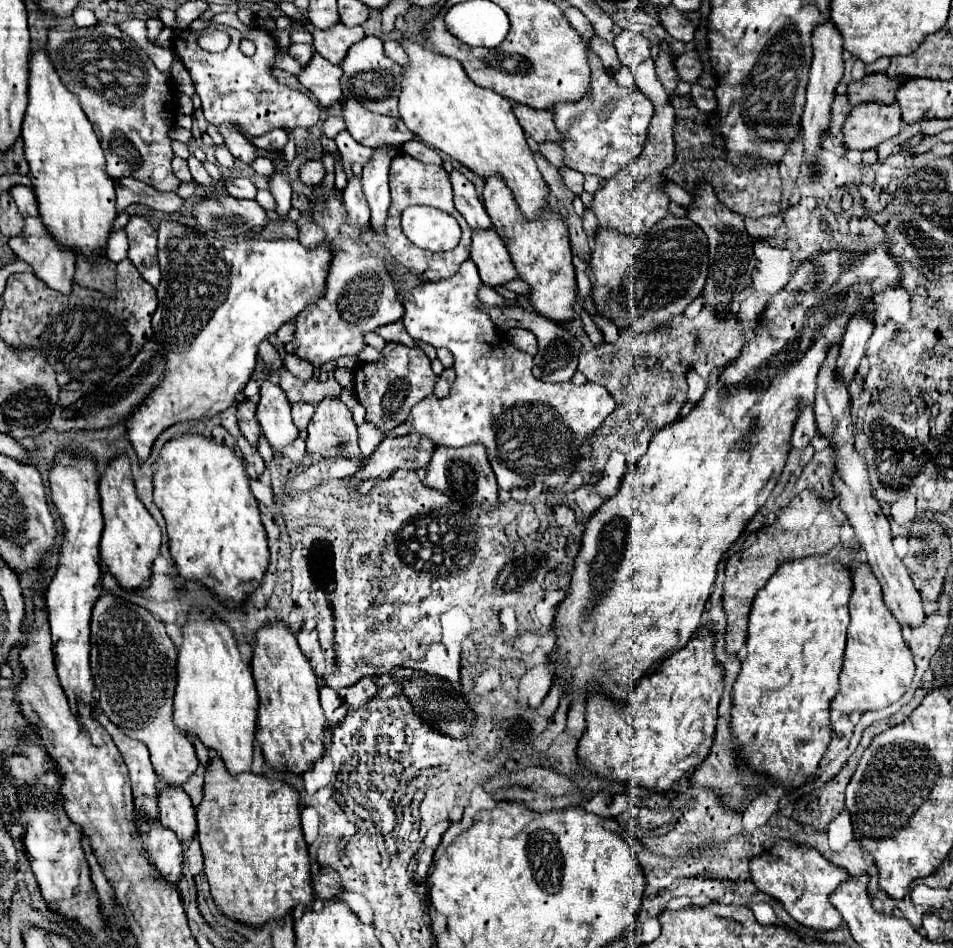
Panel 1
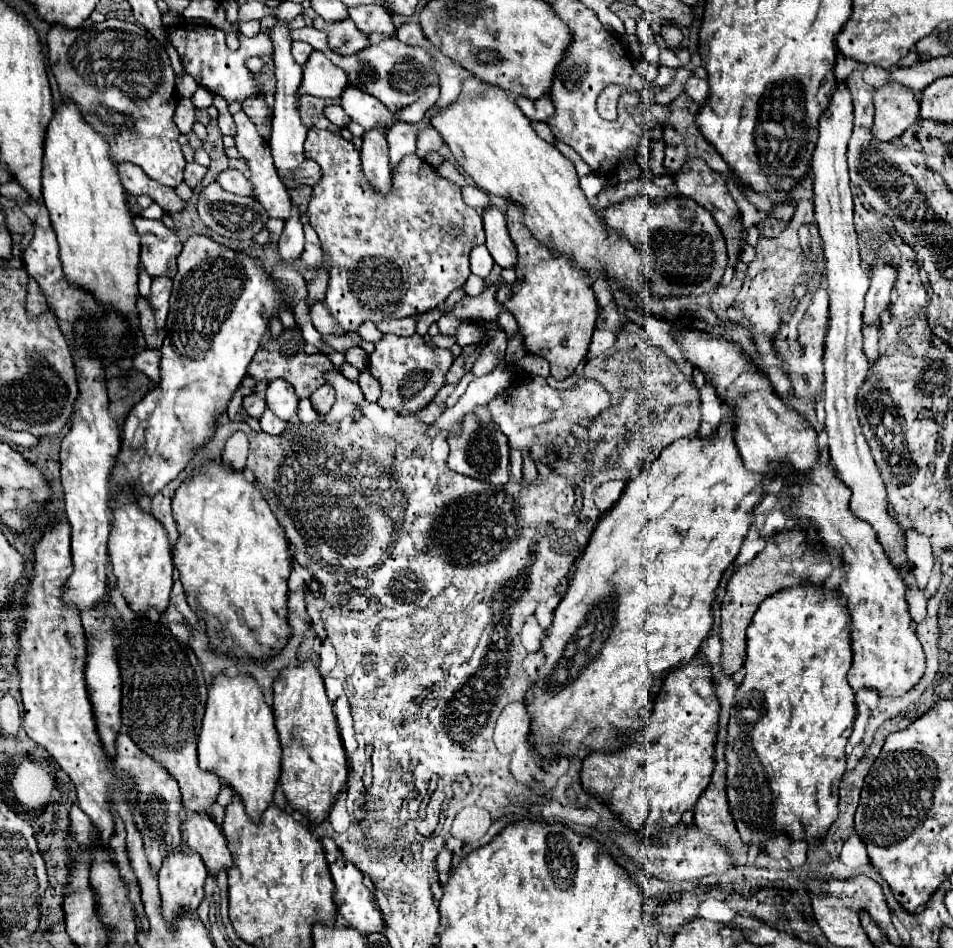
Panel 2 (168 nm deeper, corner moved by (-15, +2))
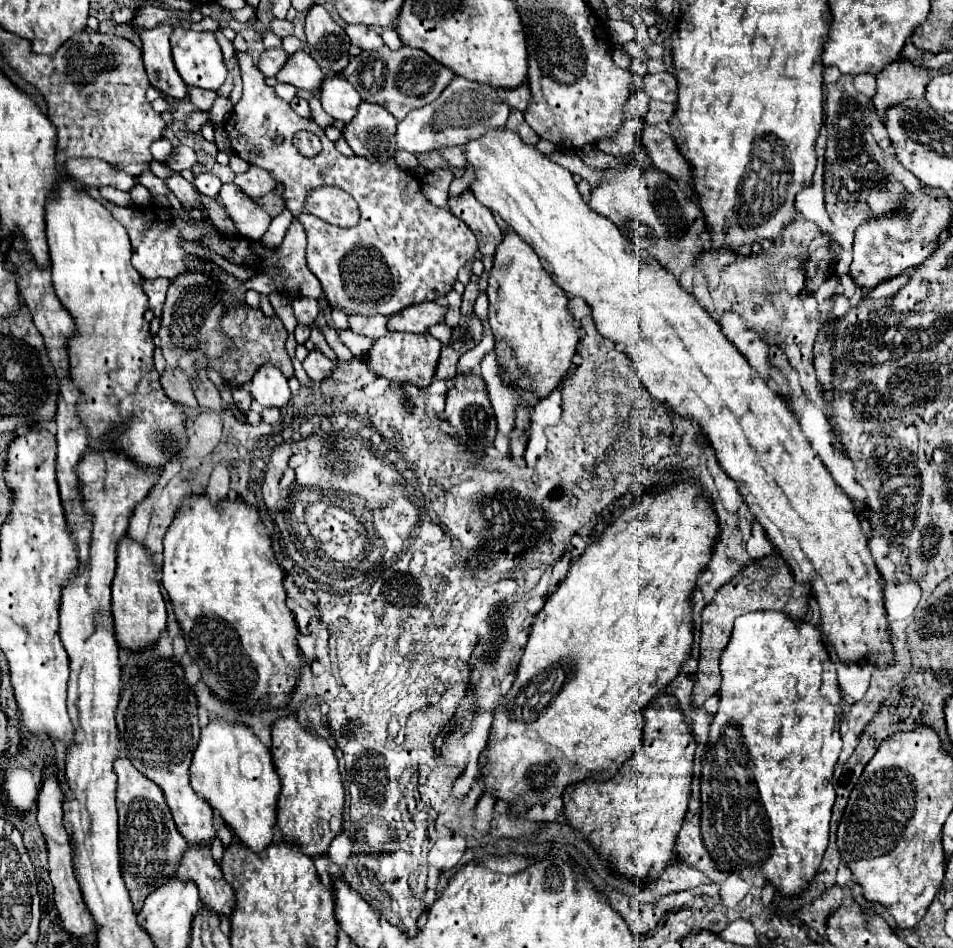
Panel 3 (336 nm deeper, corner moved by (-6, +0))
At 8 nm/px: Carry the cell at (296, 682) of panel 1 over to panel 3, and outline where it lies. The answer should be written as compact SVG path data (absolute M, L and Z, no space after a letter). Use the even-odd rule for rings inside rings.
M297 714L283 716L271 726L271 756L281 778L277 824L285 840L295 840L309 856L327 854L331 840L343 830L343 782L337 756L325 738L303 726Z

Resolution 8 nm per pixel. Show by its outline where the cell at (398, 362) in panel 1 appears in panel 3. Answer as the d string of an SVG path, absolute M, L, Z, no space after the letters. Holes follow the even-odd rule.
M389 332L383 338L377 338L371 346L371 350L365 354L365 364L371 372L375 372L379 378L387 378L393 386L401 386L401 384L413 384L421 390L425 390L433 376L435 376L435 368L441 356L441 348L443 344L433 338L431 334L407 334L407 332Z

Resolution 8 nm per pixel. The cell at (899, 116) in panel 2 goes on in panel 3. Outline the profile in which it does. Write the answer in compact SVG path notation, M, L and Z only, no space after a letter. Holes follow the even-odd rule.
M897 60L877 74L877 94L873 96L873 108L881 120L891 106L903 100L923 100L925 86L929 82L927 68L915 68L907 60Z

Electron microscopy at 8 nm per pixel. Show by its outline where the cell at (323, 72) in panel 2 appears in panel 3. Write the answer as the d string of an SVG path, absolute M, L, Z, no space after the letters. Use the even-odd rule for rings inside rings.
M299 50L291 54L291 60L281 68L277 74L277 80L289 82L299 90L319 92L321 84L325 80L325 72L319 68L319 64L313 60L313 56L305 50Z

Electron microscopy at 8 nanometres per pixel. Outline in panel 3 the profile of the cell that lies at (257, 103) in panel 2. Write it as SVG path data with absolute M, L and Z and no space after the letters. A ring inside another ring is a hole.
M239 52L237 56L243 96L225 120L233 152L249 164L269 170L283 184L287 210L307 232L309 270L321 282L329 306L343 310L347 316L393 316L407 306L447 296L453 290L463 260L477 252L477 238L469 226L449 206L439 208L431 204L423 194L419 178L397 166L393 158L387 162L369 162L337 152L321 126L297 116L289 104L283 104L275 96L275 90L265 84L265 76L247 52ZM299 130L309 130L321 138L323 150L315 158L303 156L293 144L293 136ZM277 134L283 136L281 144L275 142ZM321 186L337 186L355 198L361 210L357 226L333 226L305 210L307 194Z

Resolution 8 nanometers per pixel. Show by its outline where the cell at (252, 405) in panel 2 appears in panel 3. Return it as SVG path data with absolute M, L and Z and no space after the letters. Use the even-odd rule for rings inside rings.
M235 388L233 390L233 400L235 400L235 404L237 404L237 408L241 410L241 412L249 412L249 406L251 406L251 394L245 390L245 388Z

